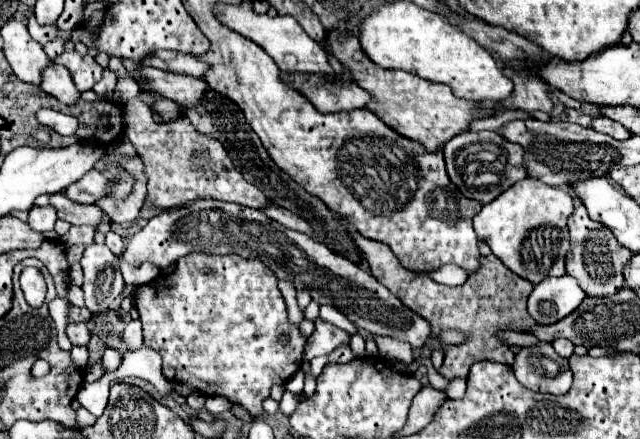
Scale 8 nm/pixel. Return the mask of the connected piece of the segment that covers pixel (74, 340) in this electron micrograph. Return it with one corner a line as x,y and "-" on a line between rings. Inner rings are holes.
69,324
67,336
73,346
87,346
89,344
89,330
87,324

